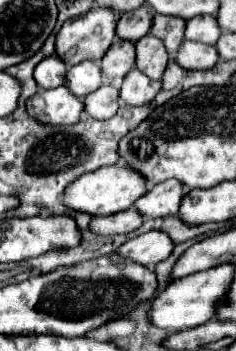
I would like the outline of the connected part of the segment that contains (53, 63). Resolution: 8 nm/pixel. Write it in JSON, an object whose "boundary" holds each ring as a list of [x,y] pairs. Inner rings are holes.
{"boundary":[[[49,56],[43,58],[33,72],[33,78],[37,82],[39,88],[49,90],[49,88],[57,88],[63,86],[63,76],[67,74],[67,66],[57,58],[57,56]]]}

